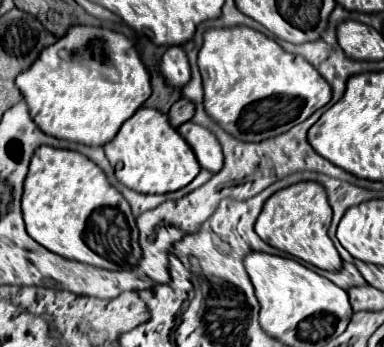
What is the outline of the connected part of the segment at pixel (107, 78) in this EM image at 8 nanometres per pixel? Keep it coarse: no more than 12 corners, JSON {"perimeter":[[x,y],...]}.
{"perimeter":[[72,26],[16,86],[44,134],[110,142],[150,96],[134,40]]}

